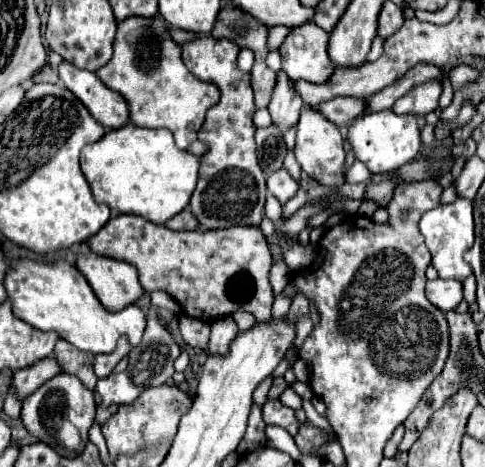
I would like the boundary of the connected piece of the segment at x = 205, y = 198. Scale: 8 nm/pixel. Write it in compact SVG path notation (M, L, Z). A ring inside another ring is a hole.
M201 35L193 43L183 45L183 61L187 69L203 79L203 81L213 81L221 89L221 101L207 111L207 119L199 131L199 141L205 141L209 145L209 151L201 159L201 169L199 169L199 181L197 189L189 201L191 213L199 219L203 229L223 229L223 227L233 227L233 225L253 225L259 227L261 217L263 217L263 205L265 205L265 175L259 167L257 153L255 153L255 125L253 125L253 89L251 89L251 73L245 73L237 67L237 55L239 47L229 41L229 39L213 39L211 35Z

